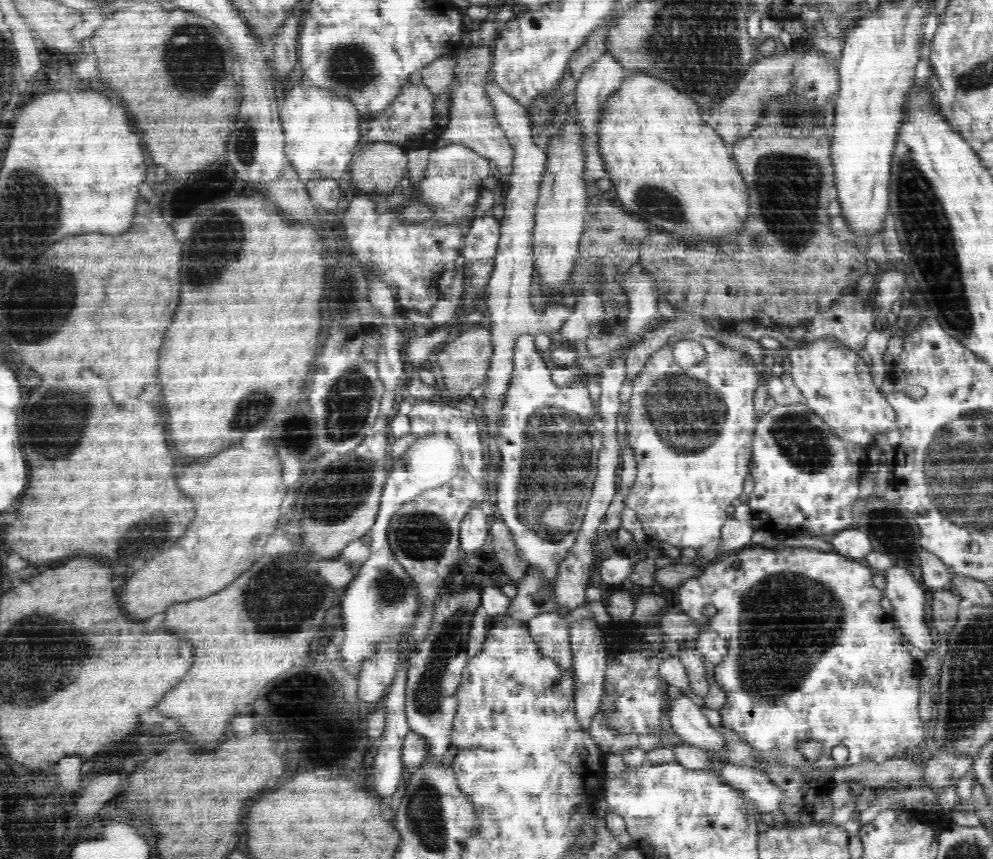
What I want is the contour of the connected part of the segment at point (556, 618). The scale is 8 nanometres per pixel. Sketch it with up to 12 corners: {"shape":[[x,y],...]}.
{"shape":[[556,611],[526,625],[540,654],[568,671],[573,656],[566,619]]}

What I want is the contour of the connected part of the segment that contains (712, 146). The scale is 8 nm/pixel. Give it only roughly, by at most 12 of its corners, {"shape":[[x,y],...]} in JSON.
{"shape":[[628,74],[599,121],[627,214],[740,232],[748,188],[698,104]]}

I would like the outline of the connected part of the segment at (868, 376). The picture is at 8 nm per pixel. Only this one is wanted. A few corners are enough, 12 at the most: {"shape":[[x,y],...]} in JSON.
{"shape":[[826,334],[788,351],[832,434],[866,452],[898,428],[857,351]]}

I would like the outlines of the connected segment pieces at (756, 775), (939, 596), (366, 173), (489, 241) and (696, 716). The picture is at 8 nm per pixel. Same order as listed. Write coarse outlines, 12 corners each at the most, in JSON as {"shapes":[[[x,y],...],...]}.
{"shapes":[[[717,765],[723,783],[748,797],[759,813],[758,833],[780,809],[784,791],[762,771]],[[950,587],[932,594],[933,630],[950,634],[961,597]],[[364,142],[348,168],[358,193],[393,201],[410,152]],[[475,217],[464,238],[464,261],[496,255],[500,221]],[[670,699],[668,718],[679,738],[711,753],[724,737],[708,723],[699,701]]]}

